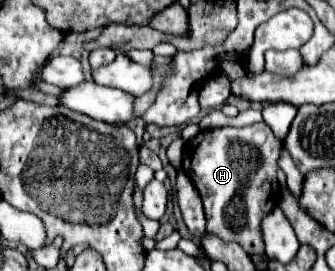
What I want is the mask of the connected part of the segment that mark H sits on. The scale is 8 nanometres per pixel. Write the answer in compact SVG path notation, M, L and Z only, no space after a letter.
M265 123L251 127L213 127L185 143L183 171L197 187L205 217L207 235L239 243L249 255L263 253L261 219L277 207L277 159L281 143Z

